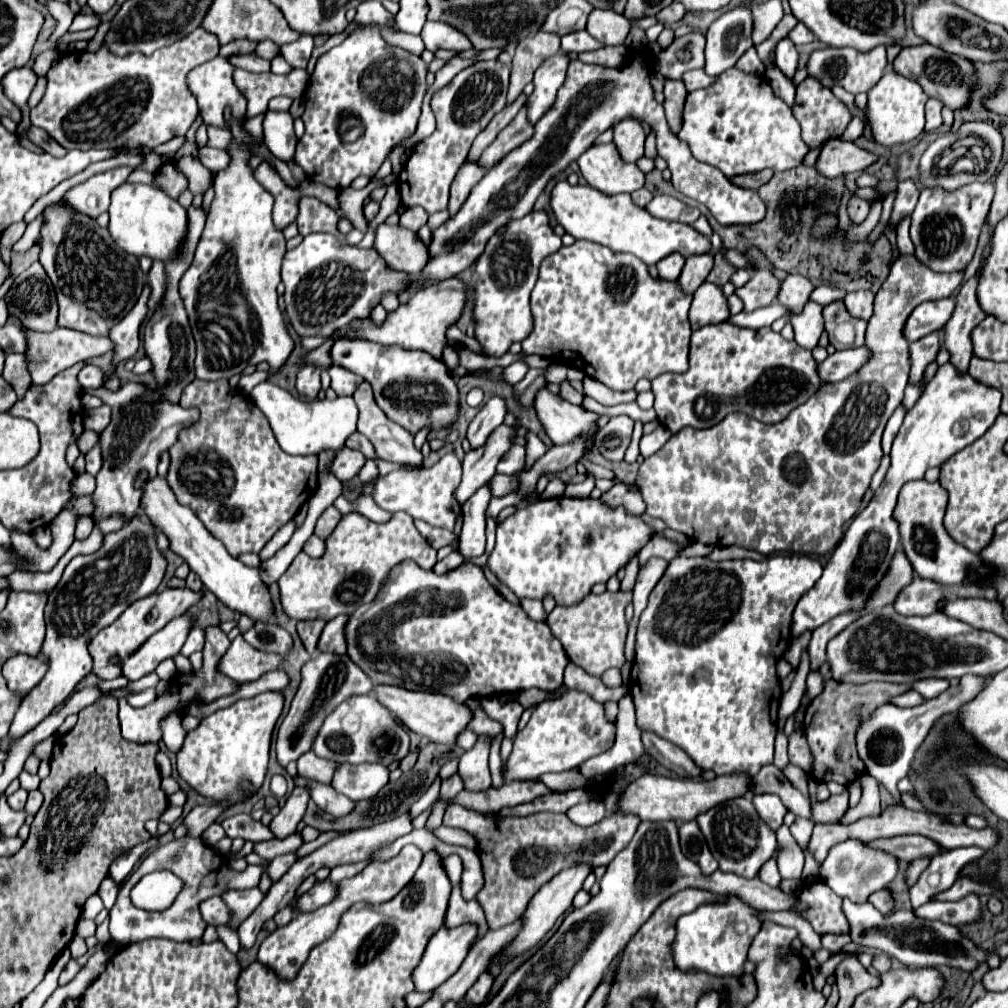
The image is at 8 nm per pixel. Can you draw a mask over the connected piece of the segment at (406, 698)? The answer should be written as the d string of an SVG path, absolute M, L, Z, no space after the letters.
M377 686L377 700L393 712L407 728L417 732L419 736L429 738L431 742L449 744L453 746L457 742L457 736L467 728L467 724L473 720L473 712L467 704L455 702L453 698L445 694L431 694L431 692L413 692L405 688L389 688L389 686Z

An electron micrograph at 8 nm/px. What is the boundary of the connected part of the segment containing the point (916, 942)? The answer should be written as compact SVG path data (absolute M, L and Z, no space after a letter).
M843 900L843 908L845 908L845 916L847 916L847 920L849 920L851 928L853 928L853 932L849 932L849 934L851 934L851 940L855 944L883 950L885 954L895 956L905 966L923 968L923 966L949 964L949 966L955 966L959 970L971 972L983 960L989 962L989 968L997 968L999 962L1001 962L997 954L989 954L989 952L977 948L969 938L961 936L959 930L955 926L951 926L951 924L917 920L913 916L913 912L907 912L907 910L897 910L891 916L885 918L869 902L853 904L849 900Z

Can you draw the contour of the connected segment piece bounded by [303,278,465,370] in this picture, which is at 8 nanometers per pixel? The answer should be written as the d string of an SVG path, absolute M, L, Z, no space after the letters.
M451 278L451 280L443 280L435 286L423 288L417 294L413 294L409 298L407 304L399 304L397 310L389 312L383 324L375 324L373 318L363 318L363 320L353 320L347 326L347 332L339 338L327 338L319 348L305 352L303 354L303 364L315 364L323 370L333 366L333 358L331 358L331 348L337 340L367 340L367 342L375 342L381 346L401 346L405 350L425 350L437 358L441 358L441 350L445 346L445 330L449 324L457 322L457 318L461 316L465 304L465 286Z

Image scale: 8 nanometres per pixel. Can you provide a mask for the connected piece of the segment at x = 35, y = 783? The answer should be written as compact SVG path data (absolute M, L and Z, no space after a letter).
M21 772L19 774L19 780L21 780L21 788L25 788L25 790L37 790L39 788L39 782L41 782L41 778L39 776L33 776L33 774L27 774L27 772Z

